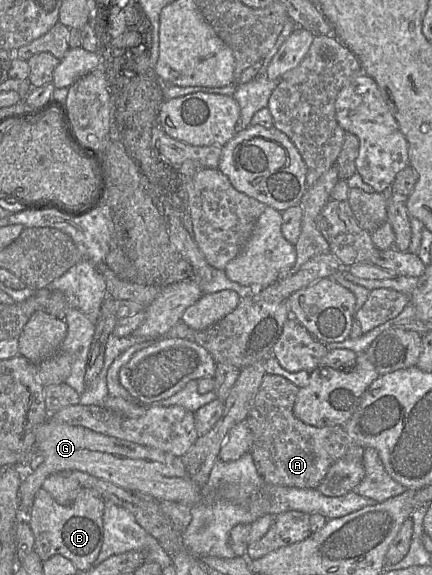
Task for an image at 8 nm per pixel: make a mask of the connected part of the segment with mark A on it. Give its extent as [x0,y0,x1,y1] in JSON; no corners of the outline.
[246,375,364,489]

